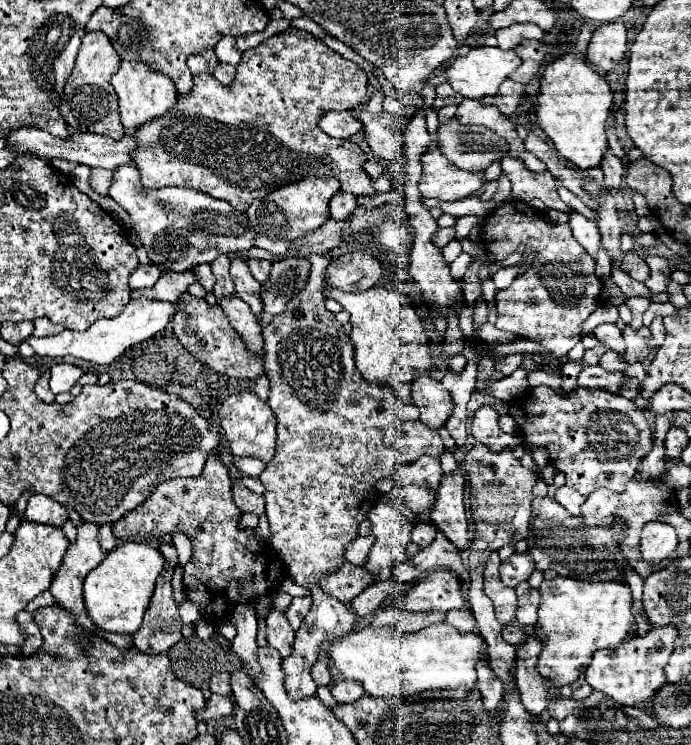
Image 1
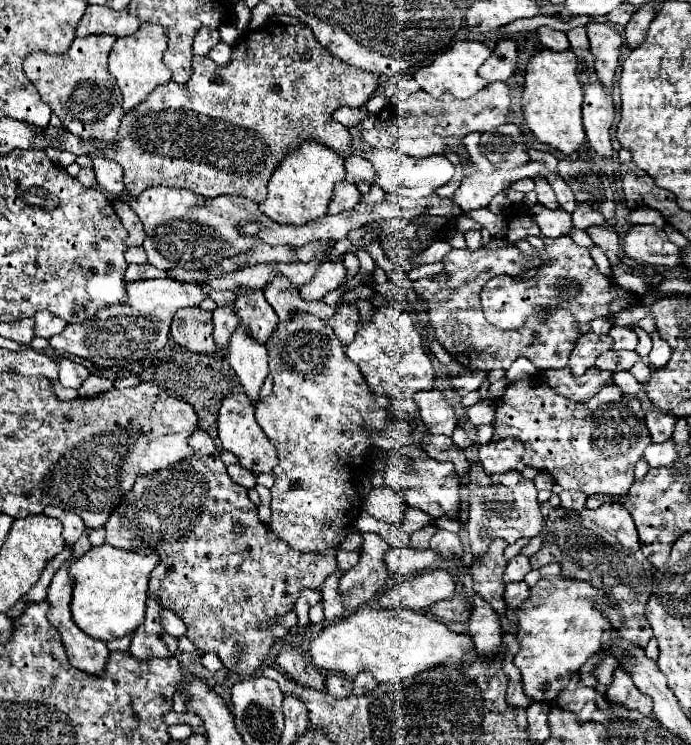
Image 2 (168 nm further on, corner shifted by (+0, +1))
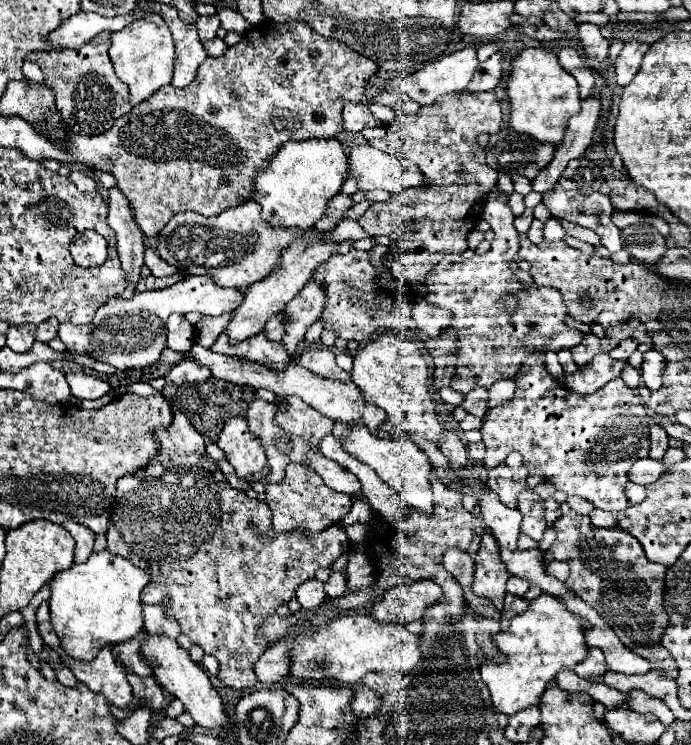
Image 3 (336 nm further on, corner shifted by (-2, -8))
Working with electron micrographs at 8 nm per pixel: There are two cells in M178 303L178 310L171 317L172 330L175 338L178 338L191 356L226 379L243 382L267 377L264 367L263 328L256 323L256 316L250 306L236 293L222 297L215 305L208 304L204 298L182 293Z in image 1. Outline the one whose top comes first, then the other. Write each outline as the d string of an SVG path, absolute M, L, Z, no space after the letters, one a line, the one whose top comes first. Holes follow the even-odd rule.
M182 293L179 307L171 317L172 330L175 338L188 350L191 356L203 362L210 369L220 373L226 379L236 379L237 382L255 381L260 377L267 377L264 367L265 351L252 352L246 341L232 326L222 313L219 303L210 305L204 298Z
M236 293L222 297L218 303L232 328L244 338L249 349L252 352L263 351L263 328L256 323L256 316L250 310L250 306Z

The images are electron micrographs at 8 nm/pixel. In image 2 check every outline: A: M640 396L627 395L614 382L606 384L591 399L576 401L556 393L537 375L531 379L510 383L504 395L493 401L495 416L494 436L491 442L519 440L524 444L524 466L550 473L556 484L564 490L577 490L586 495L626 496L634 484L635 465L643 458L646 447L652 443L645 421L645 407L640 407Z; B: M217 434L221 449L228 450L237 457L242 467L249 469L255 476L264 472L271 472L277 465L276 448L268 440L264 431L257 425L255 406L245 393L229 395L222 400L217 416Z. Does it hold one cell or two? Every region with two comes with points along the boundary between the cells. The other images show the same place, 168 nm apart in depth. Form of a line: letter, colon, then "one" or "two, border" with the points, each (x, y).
A: one
B: one

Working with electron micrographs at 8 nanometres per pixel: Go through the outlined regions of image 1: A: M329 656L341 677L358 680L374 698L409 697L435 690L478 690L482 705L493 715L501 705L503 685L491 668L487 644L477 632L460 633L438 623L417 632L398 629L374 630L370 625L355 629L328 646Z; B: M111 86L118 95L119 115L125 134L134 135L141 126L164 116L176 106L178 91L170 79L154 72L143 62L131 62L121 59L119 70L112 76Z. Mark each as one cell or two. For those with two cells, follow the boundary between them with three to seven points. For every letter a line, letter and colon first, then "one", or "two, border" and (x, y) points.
A: two, border (490, 667), (480, 662), (476, 665), (476, 688)
B: one

